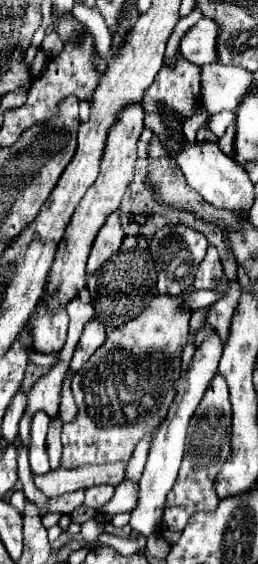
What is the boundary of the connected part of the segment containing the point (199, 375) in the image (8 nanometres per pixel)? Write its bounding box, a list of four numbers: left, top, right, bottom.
[131,331,223,537]

